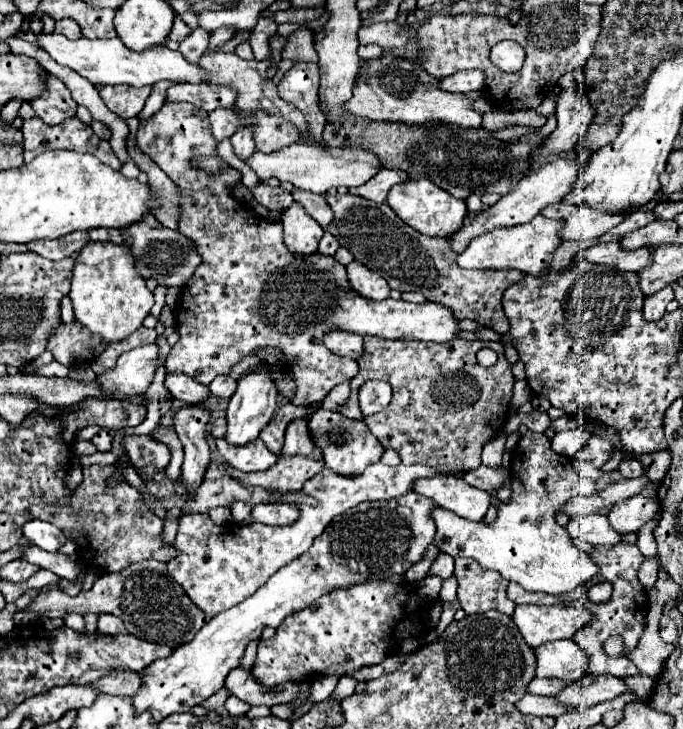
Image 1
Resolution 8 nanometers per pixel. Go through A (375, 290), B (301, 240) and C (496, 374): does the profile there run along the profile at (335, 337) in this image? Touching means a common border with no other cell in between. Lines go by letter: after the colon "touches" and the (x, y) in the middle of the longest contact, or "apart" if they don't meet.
A: apart
B: apart
C: touches (363, 349)

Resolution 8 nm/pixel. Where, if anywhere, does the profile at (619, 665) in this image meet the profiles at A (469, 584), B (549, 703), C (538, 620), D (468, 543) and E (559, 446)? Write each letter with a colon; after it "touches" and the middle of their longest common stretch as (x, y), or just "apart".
A: touches (507, 594)
B: apart
C: touches (563, 603)
D: touches (545, 592)
E: apart

